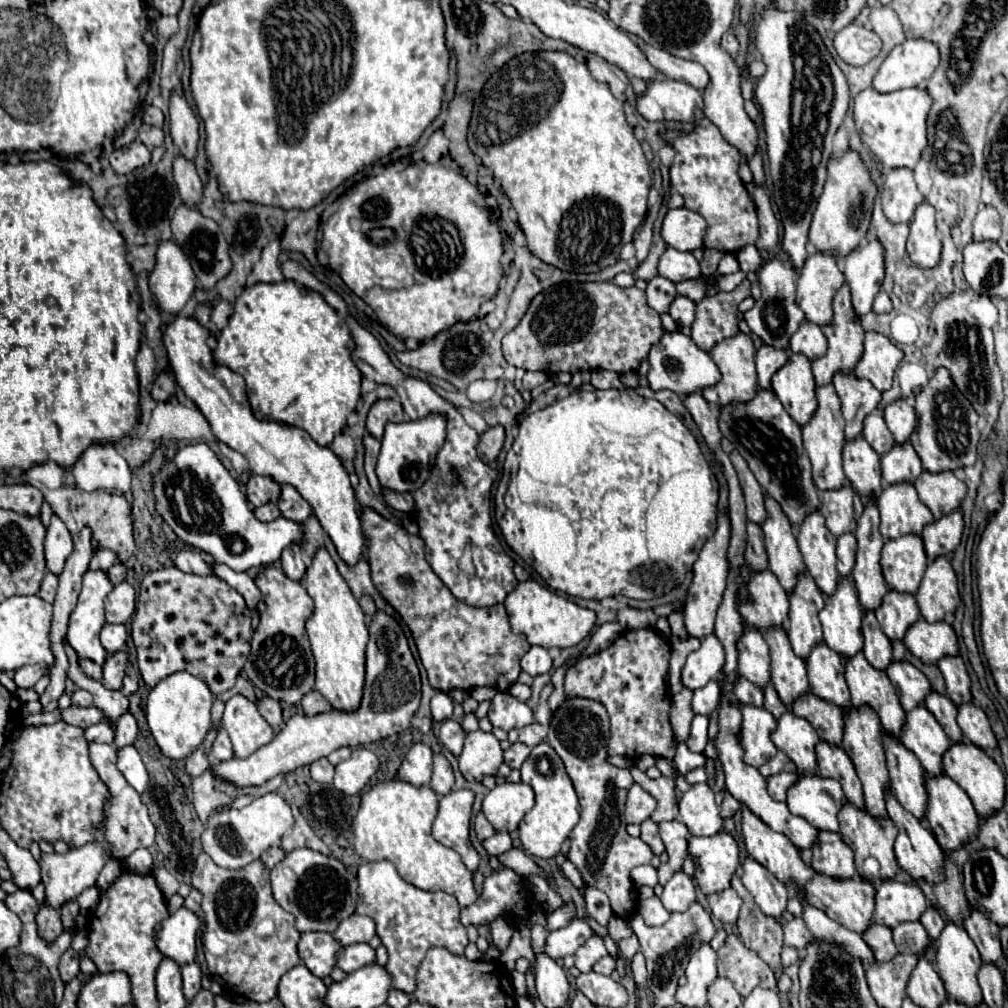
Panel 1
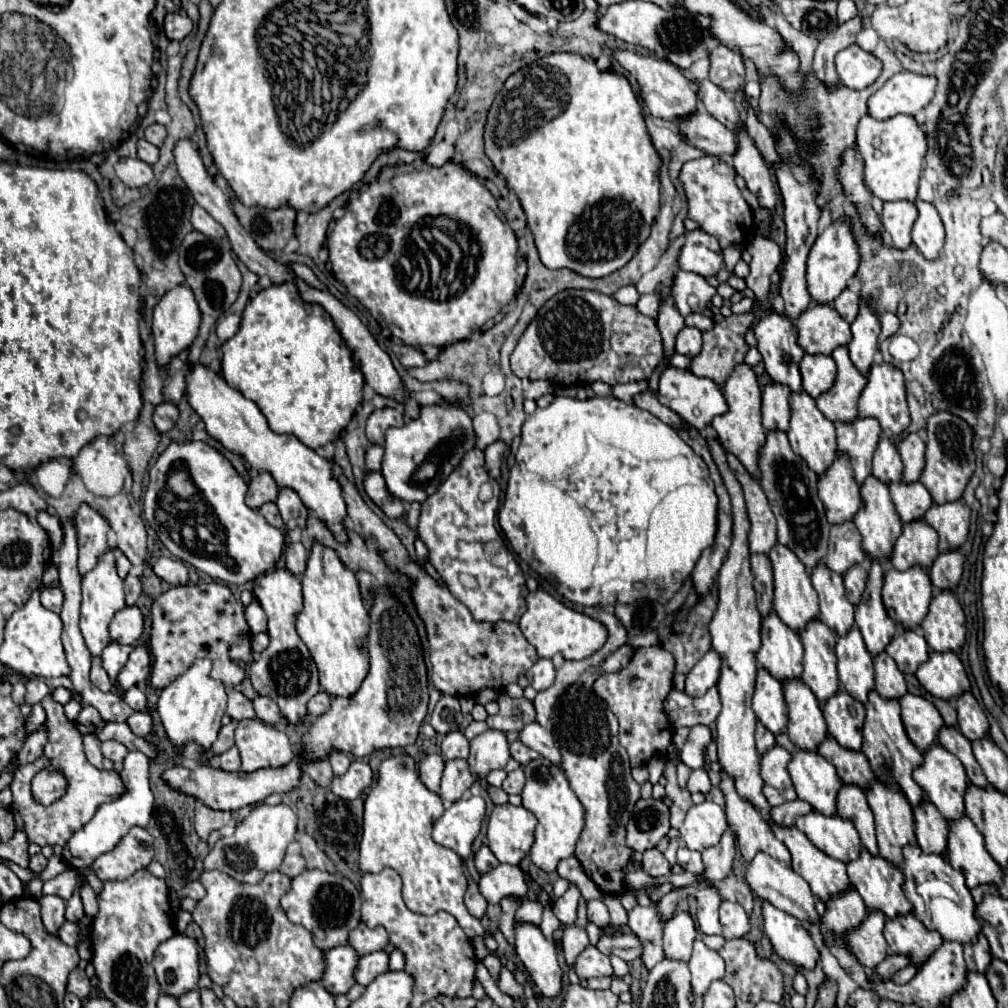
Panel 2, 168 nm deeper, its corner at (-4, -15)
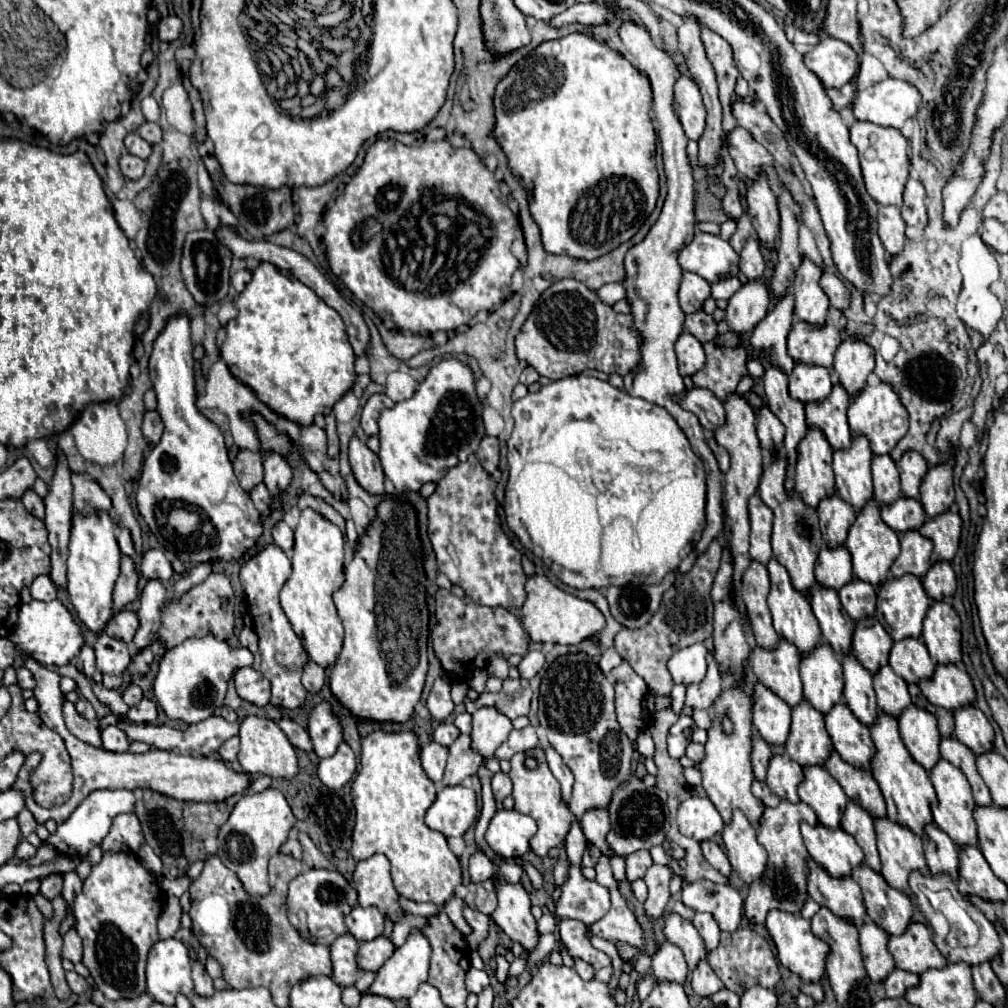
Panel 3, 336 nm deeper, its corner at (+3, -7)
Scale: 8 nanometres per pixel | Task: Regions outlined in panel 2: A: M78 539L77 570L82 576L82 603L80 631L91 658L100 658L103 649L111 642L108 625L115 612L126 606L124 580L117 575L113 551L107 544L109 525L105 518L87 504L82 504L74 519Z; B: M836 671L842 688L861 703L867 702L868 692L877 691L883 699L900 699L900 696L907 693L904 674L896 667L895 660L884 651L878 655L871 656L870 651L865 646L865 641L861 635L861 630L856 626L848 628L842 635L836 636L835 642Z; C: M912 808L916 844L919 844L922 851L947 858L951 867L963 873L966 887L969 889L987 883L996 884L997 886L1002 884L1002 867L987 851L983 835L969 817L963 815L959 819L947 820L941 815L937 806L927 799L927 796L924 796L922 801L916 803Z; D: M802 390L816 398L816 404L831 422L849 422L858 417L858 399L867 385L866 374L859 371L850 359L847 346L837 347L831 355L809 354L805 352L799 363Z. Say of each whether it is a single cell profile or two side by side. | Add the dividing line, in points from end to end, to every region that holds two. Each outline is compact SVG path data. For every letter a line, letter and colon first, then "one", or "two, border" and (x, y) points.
A: two, border (109, 550), (98, 559), (91, 570), (88, 570), (82, 576)
B: two, border (874, 656), (872, 659), (874, 689)
C: two, border (948, 820), (946, 845), (943, 848), (944, 855)
D: two, border (831, 354), (835, 363), (835, 376), (831, 386), (816, 398)

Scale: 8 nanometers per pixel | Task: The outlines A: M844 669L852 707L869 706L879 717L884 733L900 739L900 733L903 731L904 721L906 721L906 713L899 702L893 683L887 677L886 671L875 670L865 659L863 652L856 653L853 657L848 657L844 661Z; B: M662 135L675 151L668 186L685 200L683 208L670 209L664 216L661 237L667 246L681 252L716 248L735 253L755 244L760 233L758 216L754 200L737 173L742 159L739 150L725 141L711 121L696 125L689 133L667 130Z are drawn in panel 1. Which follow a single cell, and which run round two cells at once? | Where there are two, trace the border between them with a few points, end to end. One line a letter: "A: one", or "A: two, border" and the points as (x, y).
A: one
B: two, border (683, 207), (696, 211), (706, 221), (707, 227), (703, 240), (704, 247)

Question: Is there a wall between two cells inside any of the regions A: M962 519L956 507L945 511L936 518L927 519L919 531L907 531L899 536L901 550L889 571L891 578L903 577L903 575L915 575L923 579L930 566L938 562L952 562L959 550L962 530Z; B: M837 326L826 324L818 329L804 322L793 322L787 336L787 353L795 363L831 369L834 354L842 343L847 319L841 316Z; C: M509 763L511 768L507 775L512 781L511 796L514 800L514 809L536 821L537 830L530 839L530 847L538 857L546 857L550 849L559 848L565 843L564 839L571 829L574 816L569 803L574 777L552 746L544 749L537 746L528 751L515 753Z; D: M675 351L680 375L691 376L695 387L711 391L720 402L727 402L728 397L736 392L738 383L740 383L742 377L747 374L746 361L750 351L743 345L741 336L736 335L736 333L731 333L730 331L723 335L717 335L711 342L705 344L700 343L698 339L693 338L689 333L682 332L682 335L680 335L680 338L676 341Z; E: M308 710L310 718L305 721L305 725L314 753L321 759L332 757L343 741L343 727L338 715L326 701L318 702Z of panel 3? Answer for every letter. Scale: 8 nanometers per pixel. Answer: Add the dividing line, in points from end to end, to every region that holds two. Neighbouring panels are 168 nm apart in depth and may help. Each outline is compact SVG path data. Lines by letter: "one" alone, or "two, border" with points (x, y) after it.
A: two, border (918, 532), (932, 544), (930, 560), (933, 563)
B: one
C: two, border (543, 749), (549, 770), (559, 783), (560, 796), (568, 806)
D: two, border (703, 344), (704, 364), (691, 376)
E: one

